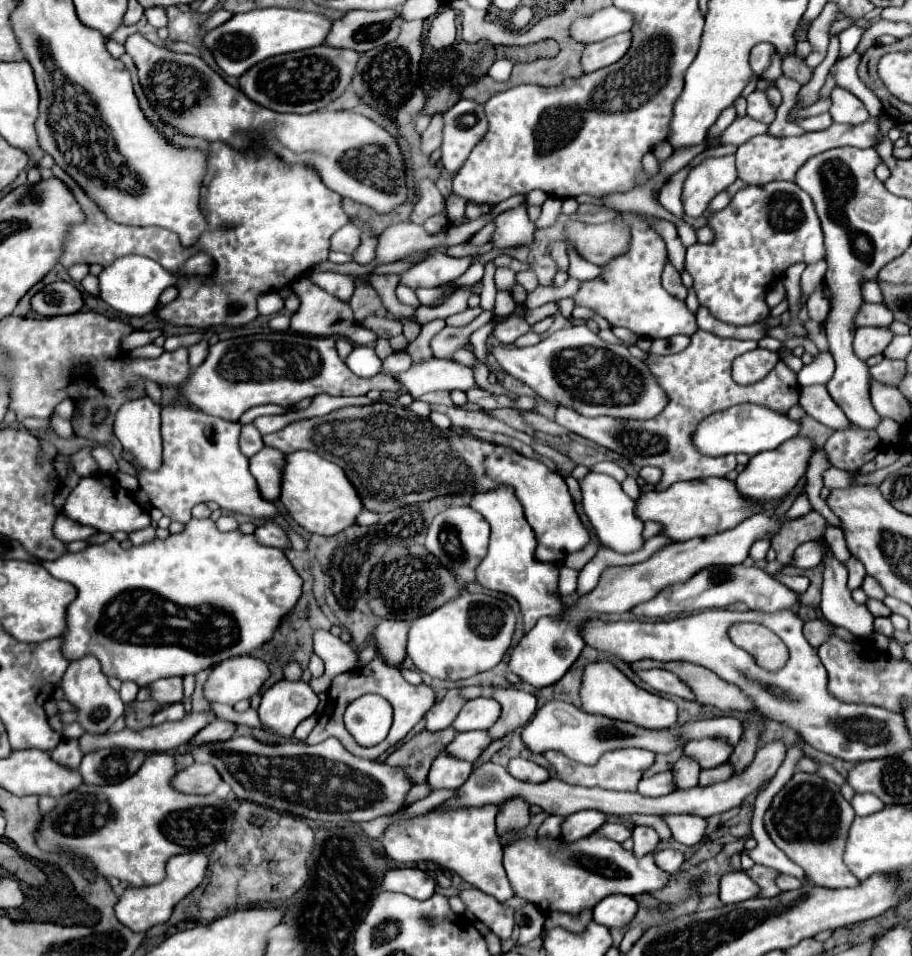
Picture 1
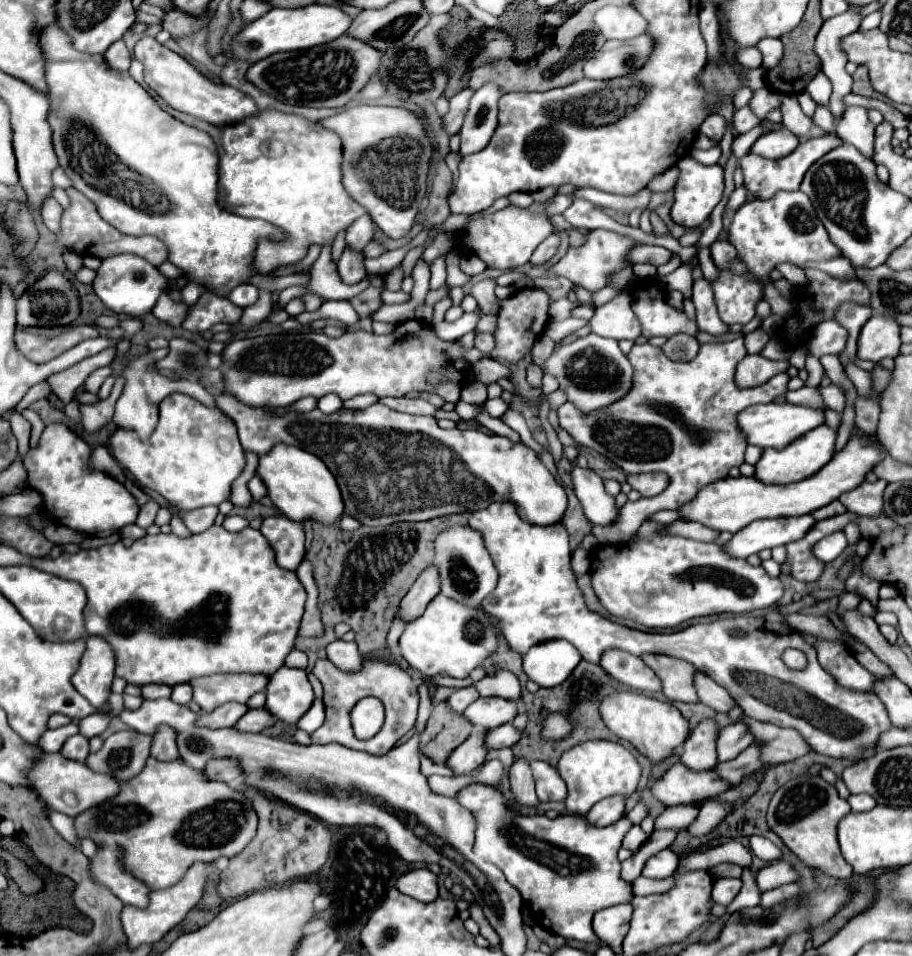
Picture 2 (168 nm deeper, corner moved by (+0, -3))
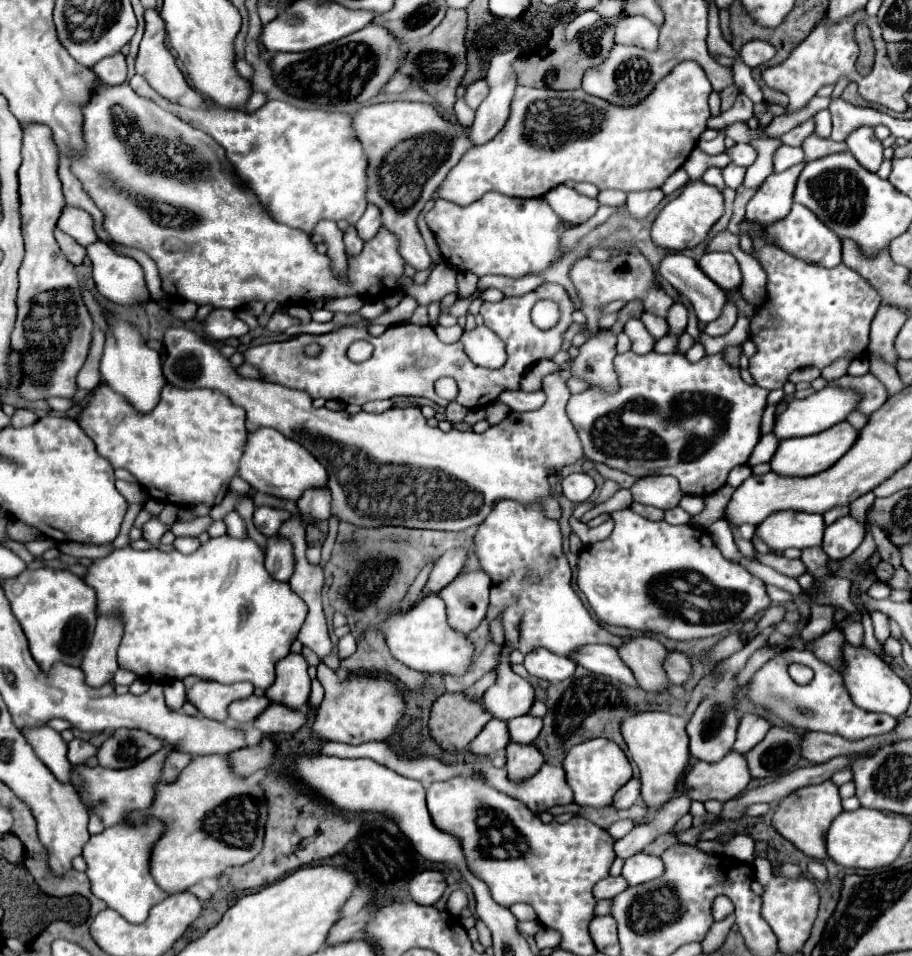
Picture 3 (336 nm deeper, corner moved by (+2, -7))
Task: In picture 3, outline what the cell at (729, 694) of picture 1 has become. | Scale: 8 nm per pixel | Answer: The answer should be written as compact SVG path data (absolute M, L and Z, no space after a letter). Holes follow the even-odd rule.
M632 638L618 648L622 660L634 672L640 688L648 692L664 692L668 688L668 676L664 676L664 656L668 650L652 638Z

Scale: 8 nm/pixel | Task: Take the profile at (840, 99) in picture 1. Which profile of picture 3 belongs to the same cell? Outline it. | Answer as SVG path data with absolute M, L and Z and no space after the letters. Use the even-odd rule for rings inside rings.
M856 128L856 132L850 132L850 136L846 138L848 150L854 154L854 158L868 168L870 172L876 172L880 168L882 162L882 142L874 136L874 128Z

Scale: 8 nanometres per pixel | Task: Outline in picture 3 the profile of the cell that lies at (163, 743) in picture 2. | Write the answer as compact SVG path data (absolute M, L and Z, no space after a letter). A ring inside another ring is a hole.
M170 752L164 760L164 766L162 766L162 780L168 782L168 780L176 780L176 776L180 774L182 768L186 768L190 764L190 756L188 754L182 754L182 752Z

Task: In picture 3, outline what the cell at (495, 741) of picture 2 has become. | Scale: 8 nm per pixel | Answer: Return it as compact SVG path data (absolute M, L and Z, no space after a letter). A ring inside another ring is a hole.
M520 716L516 720L508 722L508 732L510 732L510 742L516 740L516 744L530 744L542 728L542 718L532 718L532 716Z

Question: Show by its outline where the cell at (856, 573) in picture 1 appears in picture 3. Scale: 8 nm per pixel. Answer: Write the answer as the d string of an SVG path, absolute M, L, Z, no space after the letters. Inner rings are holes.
M868 492L868 494L864 494L864 496L860 496L858 500L854 500L852 504L850 504L850 516L852 518L856 518L856 520L860 520L862 524L866 524L866 512L868 512L868 508L874 504L874 492Z

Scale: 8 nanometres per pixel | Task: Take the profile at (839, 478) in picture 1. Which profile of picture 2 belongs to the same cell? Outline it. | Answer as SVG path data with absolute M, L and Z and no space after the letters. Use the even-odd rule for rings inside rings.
M884 480L874 484L864 482L856 490L850 490L840 496L840 502L848 512L856 512L860 516L880 516L882 514L882 492L886 488Z

